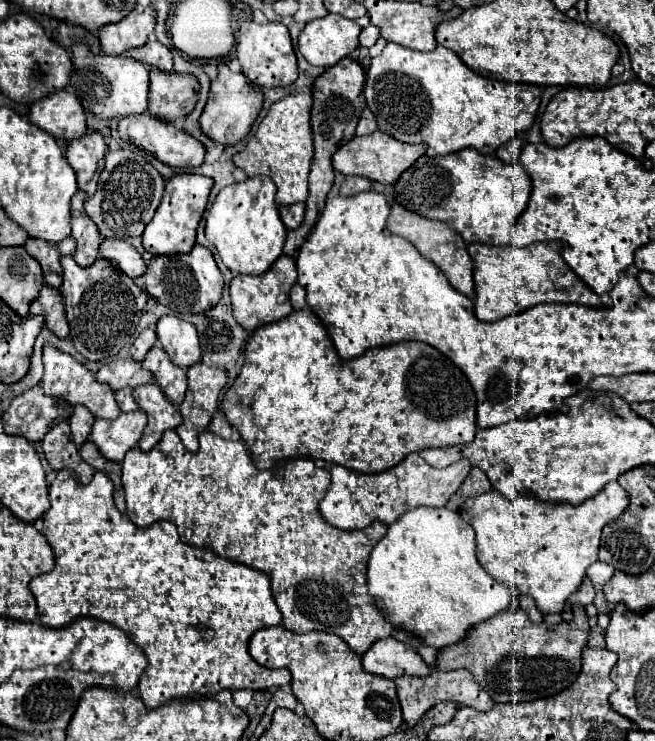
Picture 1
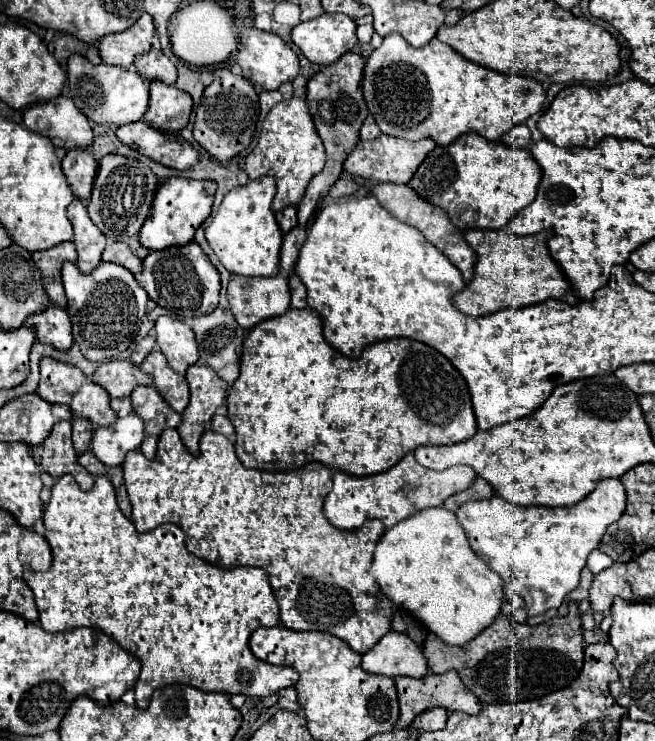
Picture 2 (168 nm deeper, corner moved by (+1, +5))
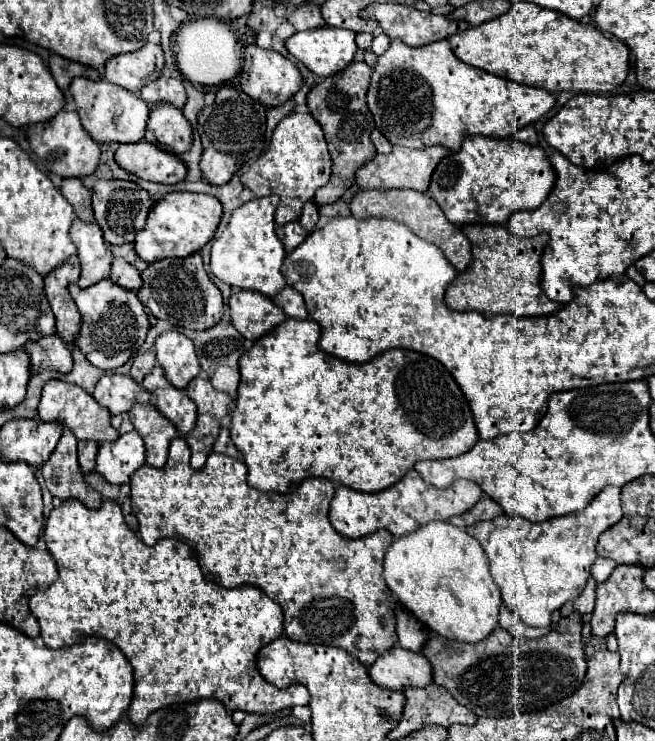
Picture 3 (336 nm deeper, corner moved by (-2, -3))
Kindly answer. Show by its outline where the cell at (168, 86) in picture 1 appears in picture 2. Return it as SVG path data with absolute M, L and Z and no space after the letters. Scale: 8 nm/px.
M160 81L150 83L150 105L144 115L144 123L158 131L182 131L188 125L192 111L192 99L174 85Z

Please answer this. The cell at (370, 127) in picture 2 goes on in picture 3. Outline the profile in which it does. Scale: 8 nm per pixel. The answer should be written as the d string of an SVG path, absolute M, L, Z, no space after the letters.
M375 129L373 133L371 133L371 141L373 141L373 145L375 145L375 149L377 149L377 153L387 153L387 151L391 151L391 143Z

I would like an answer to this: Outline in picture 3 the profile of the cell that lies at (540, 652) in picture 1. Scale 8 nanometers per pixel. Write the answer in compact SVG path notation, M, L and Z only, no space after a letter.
M573 611L569 617L563 617L559 621L557 629L549 631L545 637L539 639L515 639L501 627L495 627L489 637L473 645L433 635L423 645L423 655L433 665L433 681L449 689L449 693L457 699L457 703L469 707L479 717L509 717L517 713L541 711L549 705L563 701L581 687L583 677L587 673L587 661L581 643L581 627L583 627L581 613Z

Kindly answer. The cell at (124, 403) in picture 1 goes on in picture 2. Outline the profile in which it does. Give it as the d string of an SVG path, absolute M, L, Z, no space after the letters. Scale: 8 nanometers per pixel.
M124 397L124 399L112 399L110 407L116 411L118 417L126 417L132 413L132 403L130 403L130 397Z

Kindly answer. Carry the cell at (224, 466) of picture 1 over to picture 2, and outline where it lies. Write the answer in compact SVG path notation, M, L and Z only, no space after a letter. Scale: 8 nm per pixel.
M166 429L158 441L158 453L150 461L140 451L130 451L124 459L124 483L132 503L132 521L140 533L152 531L162 523L178 525L186 535L186 547L192 555L222 567L242 565L260 567L268 573L278 607L280 621L292 631L324 631L346 641L356 653L370 651L390 629L394 603L382 593L370 575L372 553L384 533L382 521L366 521L358 531L336 529L322 511L324 497L332 487L332 473L322 463L308 463L290 473L266 473L246 469L236 457L228 437L206 431L200 443L200 455L194 457L182 445L176 429Z

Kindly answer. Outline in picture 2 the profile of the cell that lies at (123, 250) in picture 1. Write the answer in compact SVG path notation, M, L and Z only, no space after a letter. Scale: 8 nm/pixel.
M114 241L106 247L104 255L102 255L104 261L110 261L110 263L118 263L122 267L126 267L130 273L140 273L142 271L142 261L130 251L130 247L126 243L120 243L120 241Z

